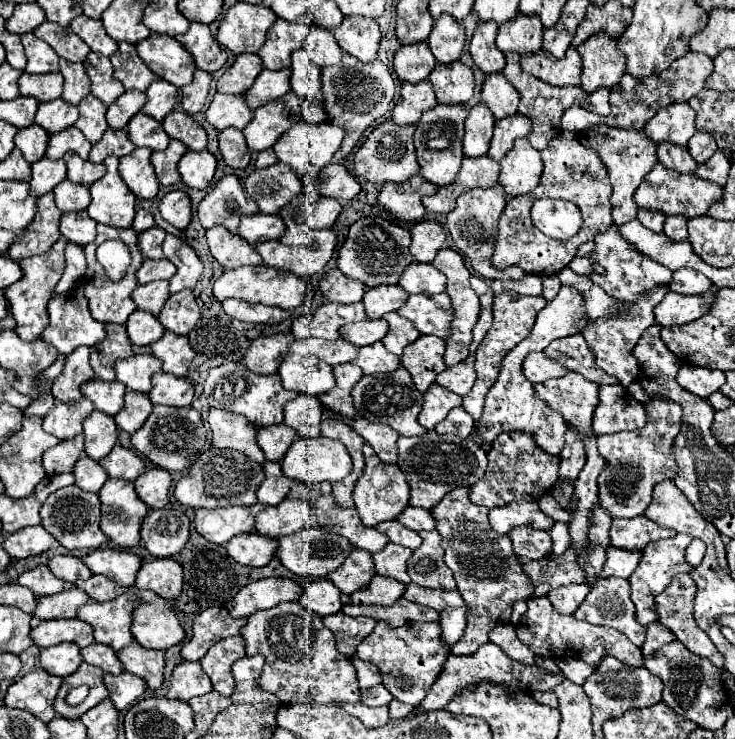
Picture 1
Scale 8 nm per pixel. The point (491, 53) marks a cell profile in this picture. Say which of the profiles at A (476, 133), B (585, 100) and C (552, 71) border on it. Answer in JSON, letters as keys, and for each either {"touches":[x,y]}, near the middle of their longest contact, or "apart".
{"A":"apart","B":{"touches":[505,62]},"C":"apart"}

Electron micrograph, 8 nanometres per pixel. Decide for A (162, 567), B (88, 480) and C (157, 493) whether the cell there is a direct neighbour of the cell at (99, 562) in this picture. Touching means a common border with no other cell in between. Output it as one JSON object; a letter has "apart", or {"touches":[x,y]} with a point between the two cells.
{"A":{"touches":[137,572]},"B":"apart","C":"apart"}

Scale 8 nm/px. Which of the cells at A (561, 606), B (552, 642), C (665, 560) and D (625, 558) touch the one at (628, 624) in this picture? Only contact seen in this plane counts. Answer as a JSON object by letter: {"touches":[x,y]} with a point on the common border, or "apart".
{"A":{"touches":[582,601]},"B":{"touches":[609,627]},"C":{"touches":[634,605]},"D":{"touches":[614,576]}}

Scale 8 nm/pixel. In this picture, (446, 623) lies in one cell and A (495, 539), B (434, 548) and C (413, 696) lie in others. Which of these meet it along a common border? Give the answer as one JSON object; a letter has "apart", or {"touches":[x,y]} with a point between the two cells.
{"A":{"touches":[465,616]},"B":{"touches":[432,588]},"C":{"touches":[440,637]}}

